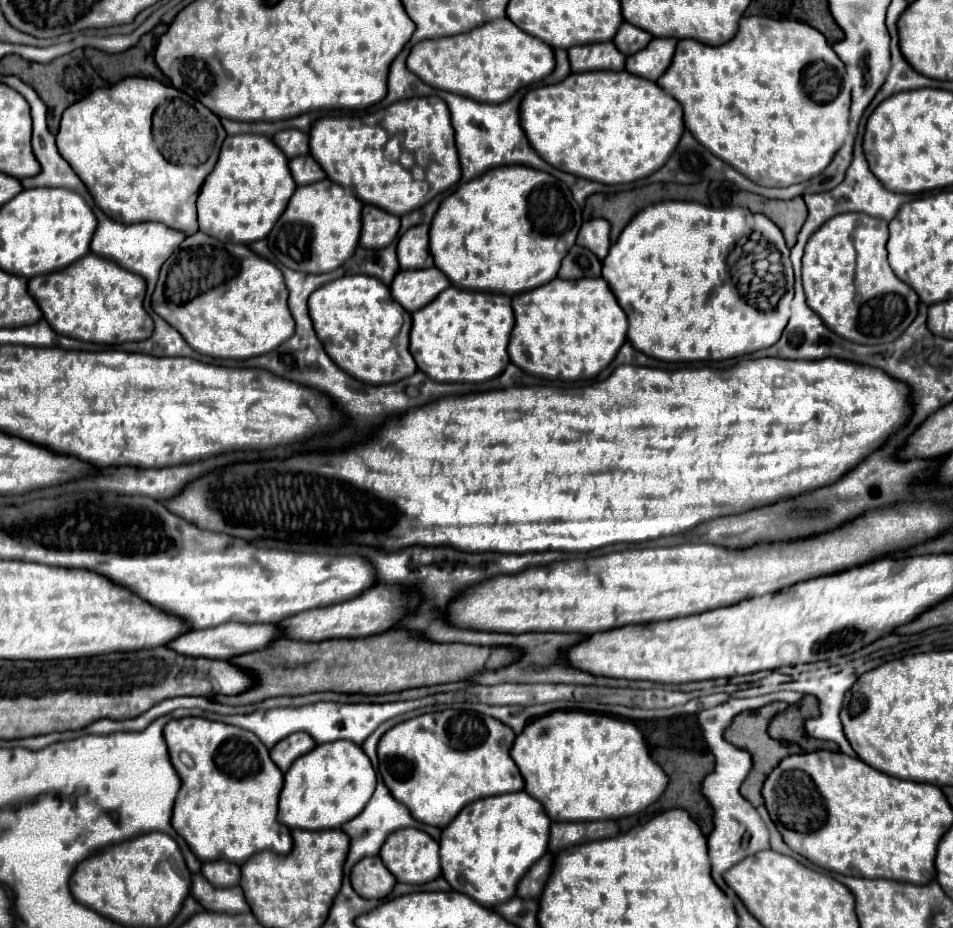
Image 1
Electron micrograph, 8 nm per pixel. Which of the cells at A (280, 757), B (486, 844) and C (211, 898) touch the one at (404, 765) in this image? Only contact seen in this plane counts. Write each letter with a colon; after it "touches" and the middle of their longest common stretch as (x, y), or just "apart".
A: apart
B: touches (481, 798)
C: apart

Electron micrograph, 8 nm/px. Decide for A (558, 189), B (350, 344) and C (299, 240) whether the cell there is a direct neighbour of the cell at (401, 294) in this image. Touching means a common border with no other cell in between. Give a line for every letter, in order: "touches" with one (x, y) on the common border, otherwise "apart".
A: touches (444, 274)
B: touches (397, 301)
C: apart

